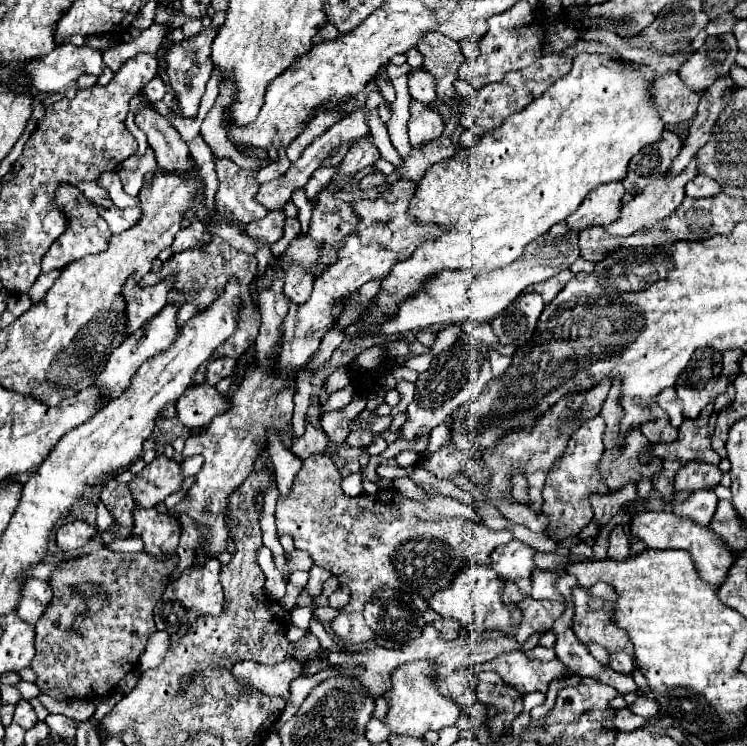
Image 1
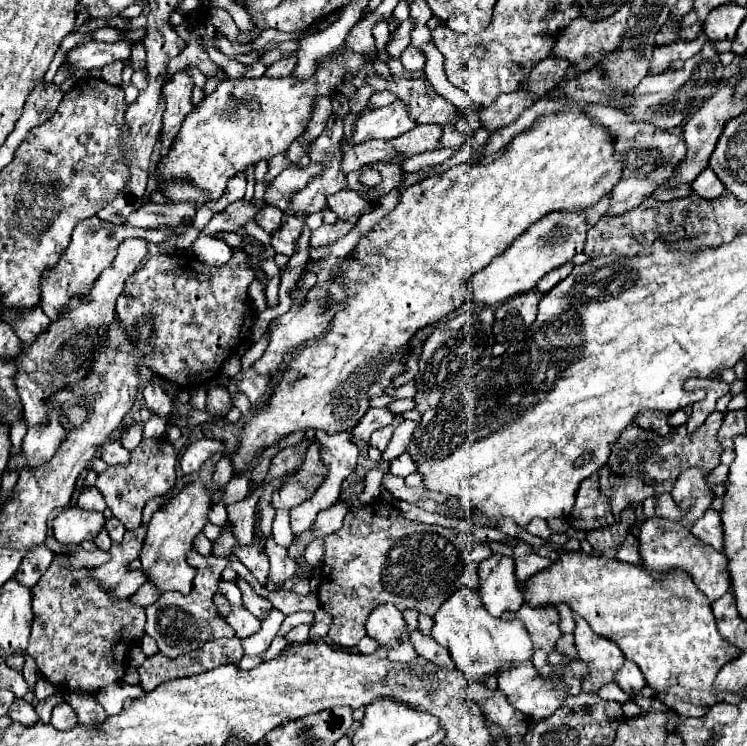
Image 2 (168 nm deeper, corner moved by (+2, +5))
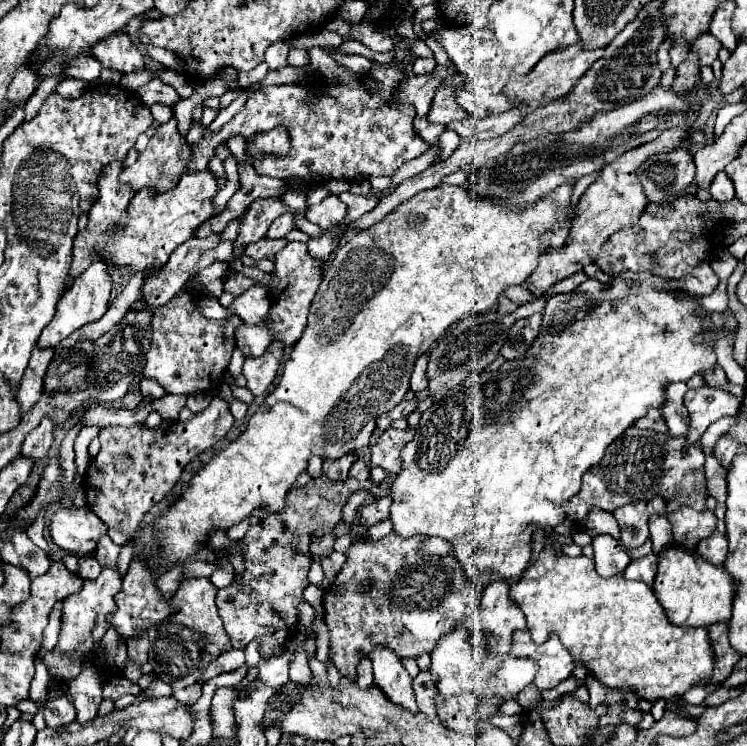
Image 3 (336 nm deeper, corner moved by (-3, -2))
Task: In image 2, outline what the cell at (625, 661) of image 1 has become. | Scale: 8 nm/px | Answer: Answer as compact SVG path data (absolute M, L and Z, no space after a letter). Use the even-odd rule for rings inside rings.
M629 659L623 663L623 667L619 669L619 675L615 675L615 683L627 693L639 693L645 687L645 679L639 671L639 667L635 667L635 663L631 663Z

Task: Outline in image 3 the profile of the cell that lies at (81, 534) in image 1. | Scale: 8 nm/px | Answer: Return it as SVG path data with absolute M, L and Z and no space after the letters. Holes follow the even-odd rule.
M86 506L58 508L50 518L50 536L54 544L74 556L92 554L104 534L104 522Z

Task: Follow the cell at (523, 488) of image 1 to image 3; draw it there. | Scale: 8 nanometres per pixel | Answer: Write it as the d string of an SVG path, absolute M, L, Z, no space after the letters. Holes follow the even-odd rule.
M626 272L626 274L614 276L608 286L600 286L598 280L588 278L584 284L580 284L570 294L550 296L546 310L544 310L544 316L542 316L540 336L536 338L534 346L530 348L526 360L522 360L522 358L510 360L510 362L504 362L502 368L496 372L484 372L476 384L468 386L468 400L444 400L444 416L442 416L442 398L440 398L440 402L432 404L432 408L428 408L422 414L414 440L404 446L404 452L400 452L402 472L390 484L390 494L392 494L390 522L392 522L394 534L398 534L400 538L438 536L438 538L446 540L452 546L450 556L460 562L466 578L472 584L480 584L480 582L476 582L476 578L480 578L484 572L492 572L494 576L498 576L498 578L492 578L492 582L510 582L516 576L522 576L522 572L526 570L526 566L530 562L530 552L532 552L532 546L528 540L532 530L524 530L524 528L526 526L544 528L544 526L560 524L566 518L564 502L568 502L572 496L578 494L582 474L588 472L588 468L592 468L594 464L598 464L606 446L610 446L612 440L616 440L626 428L630 428L638 418L642 418L648 408L660 408L664 404L664 386L668 382L688 380L694 374L708 370L716 364L714 344L702 342L702 344L694 346L694 342L692 342L694 336L698 336L698 334L710 334L716 342L718 330L712 326L710 312L704 310L698 300L686 302L676 292L668 292L668 290L654 292L654 288L664 286L664 284L666 282L662 278L652 276L650 272L638 272L638 274Z

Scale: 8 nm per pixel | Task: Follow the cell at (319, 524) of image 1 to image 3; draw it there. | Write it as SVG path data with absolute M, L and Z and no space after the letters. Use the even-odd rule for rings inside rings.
M388 534L386 538L378 542L366 542L358 540L354 542L346 556L346 564L342 566L340 574L332 582L332 586L324 592L324 612L326 612L326 626L330 630L330 650L334 654L334 666L342 676L348 680L356 680L356 668L360 658L370 656L376 646L386 646L394 650L394 654L404 658L418 658L421 654L430 653L436 642L450 634L452 630L466 624L466 628L472 628L472 614L480 606L480 594L482 588L488 584L490 576L480 578L480 586L474 586L464 578L464 570L452 556L432 556L422 558L418 552L418 546L424 538L398 538L396 534ZM370 580L368 592L360 592L362 582Z

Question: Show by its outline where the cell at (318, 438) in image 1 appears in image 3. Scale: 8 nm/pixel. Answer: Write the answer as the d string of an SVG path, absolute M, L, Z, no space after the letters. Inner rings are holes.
M320 476L302 488L292 488L282 512L252 512L248 532L234 546L234 550L244 556L244 574L236 576L230 586L216 594L216 606L232 648L244 650L252 640L258 640L258 652L262 658L284 654L284 648L296 638L296 622L300 616L298 604L308 586L308 570L312 562L312 536L320 538L336 528L342 518L340 508L358 488L362 488L362 482L354 478L334 484L326 476Z

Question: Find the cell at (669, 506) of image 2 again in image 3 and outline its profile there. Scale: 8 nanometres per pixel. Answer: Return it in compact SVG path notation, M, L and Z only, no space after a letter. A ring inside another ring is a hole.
M652 516L650 520L650 540L652 540L652 552L660 554L664 548L672 544L672 526L666 516Z

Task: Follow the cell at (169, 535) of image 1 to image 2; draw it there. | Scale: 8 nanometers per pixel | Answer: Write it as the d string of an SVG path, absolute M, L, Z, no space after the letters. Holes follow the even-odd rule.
M147 525L137 527L135 531L127 531L121 543L111 545L111 559L93 569L93 577L101 581L101 585L115 593L115 597L133 595L147 579L143 579L143 571L131 571L129 565L139 557L143 549L143 535L147 533Z

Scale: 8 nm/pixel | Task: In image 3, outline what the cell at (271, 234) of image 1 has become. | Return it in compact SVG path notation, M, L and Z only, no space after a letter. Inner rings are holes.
M288 212L288 214L282 214L282 216L278 216L274 222L272 222L272 226L270 226L270 230L268 230L268 238L284 238L290 230L294 230L294 218L292 218L292 214Z

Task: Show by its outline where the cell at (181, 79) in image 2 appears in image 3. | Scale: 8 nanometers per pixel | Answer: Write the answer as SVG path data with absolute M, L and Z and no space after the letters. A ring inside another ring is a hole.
M172 118L170 122L160 124L156 128L156 134L150 138L148 148L138 156L134 166L126 168L120 174L120 182L128 184L132 188L132 192L140 192L142 188L152 188L154 192L162 194L162 192L170 190L172 186L176 186L176 182L180 180L182 170L188 164L188 160L190 160L190 144L178 134L176 120Z

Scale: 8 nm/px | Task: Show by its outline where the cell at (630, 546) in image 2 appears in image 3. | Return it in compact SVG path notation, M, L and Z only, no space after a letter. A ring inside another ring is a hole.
M648 554L640 560L632 560L628 570L624 572L626 580L640 580L648 586L654 584L654 576L656 576L656 568L658 568L658 556Z

